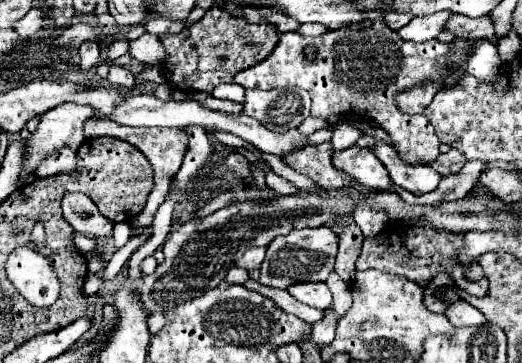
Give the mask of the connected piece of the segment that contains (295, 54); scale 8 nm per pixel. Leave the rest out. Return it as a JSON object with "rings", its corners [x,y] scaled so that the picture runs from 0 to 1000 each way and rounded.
{"rings":[[[734,52],[695,58],[692,69],[669,69],[669,74],[657,74],[649,85],[626,85],[615,102],[580,102],[577,91],[561,85],[561,91],[542,91],[527,140],[508,168],[500,168],[496,179],[454,201],[446,229],[462,234],[466,245],[496,240],[496,245],[508,245],[508,251],[527,245],[527,240],[546,240],[546,234],[580,240],[596,256],[596,273],[600,273],[596,317],[615,322],[615,328],[626,328],[630,317],[669,317],[676,306],[684,317],[703,317],[715,333],[722,333],[749,372],[749,383],[757,394],[757,416],[764,421],[764,433],[780,449],[799,455],[803,444],[837,438],[841,383],[830,366],[830,350],[814,328],[814,317],[772,317],[757,295],[757,262],[768,256],[768,251],[780,251],[795,234],[807,234],[810,223],[845,218],[833,168],[837,168],[837,157],[845,157],[856,140],[860,140],[860,118],[841,118],[833,107],[814,113],[814,118],[768,113],[761,85],[745,80],[734,63]]]}

